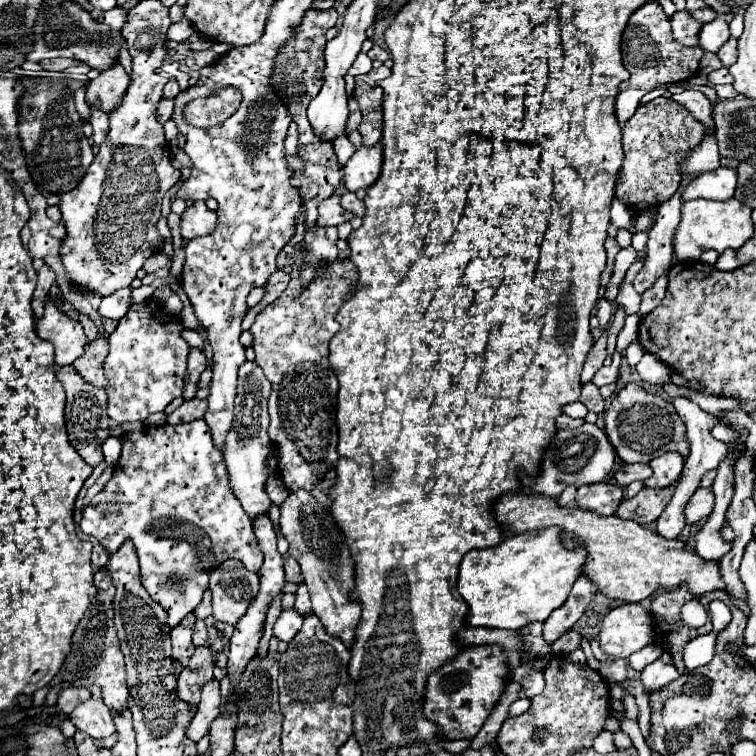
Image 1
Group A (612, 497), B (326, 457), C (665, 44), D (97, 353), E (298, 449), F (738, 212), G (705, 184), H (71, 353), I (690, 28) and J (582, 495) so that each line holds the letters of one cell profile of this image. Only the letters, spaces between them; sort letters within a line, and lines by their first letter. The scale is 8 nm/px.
A J
B E
C
D
F
G
H
I

